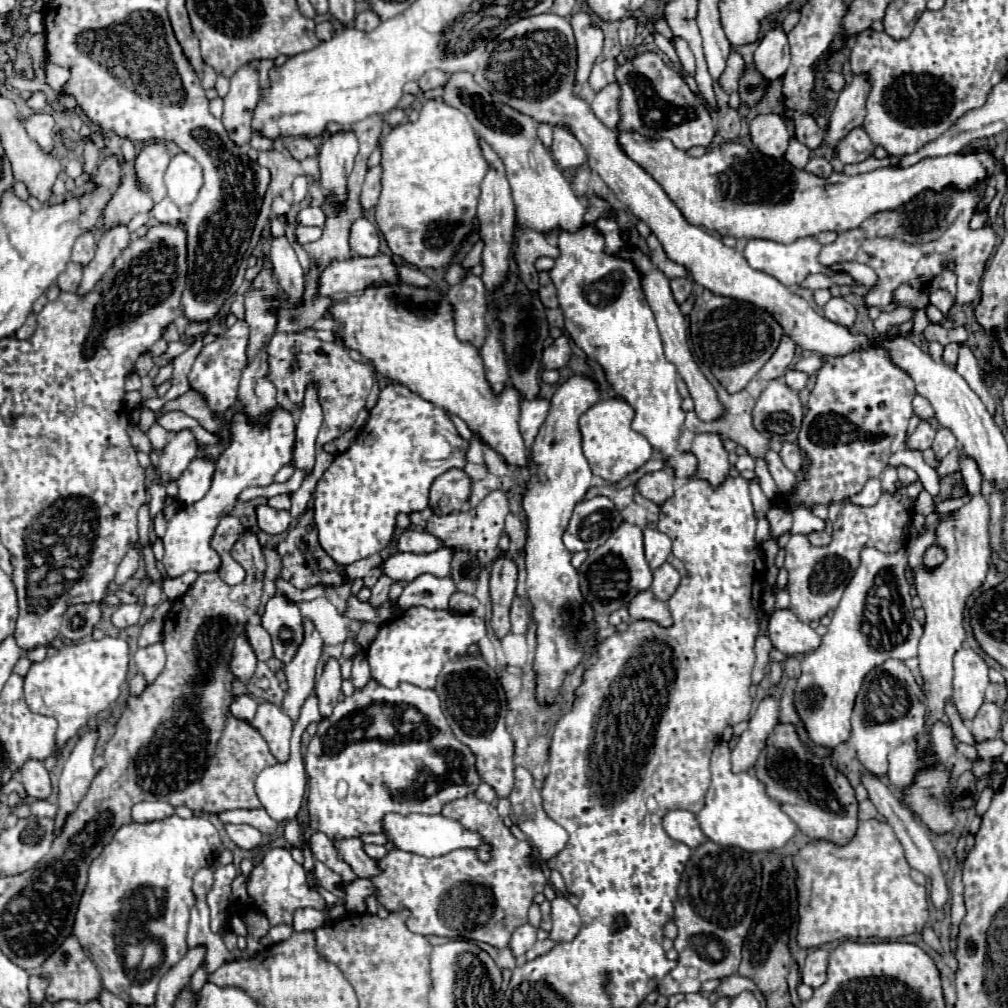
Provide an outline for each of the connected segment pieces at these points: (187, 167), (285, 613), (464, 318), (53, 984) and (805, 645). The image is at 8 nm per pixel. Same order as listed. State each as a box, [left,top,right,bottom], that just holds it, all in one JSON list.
[[165,152,203,208],[261,592,303,664],[445,274,487,350],[35,936,103,1002],[769,610,821,656]]

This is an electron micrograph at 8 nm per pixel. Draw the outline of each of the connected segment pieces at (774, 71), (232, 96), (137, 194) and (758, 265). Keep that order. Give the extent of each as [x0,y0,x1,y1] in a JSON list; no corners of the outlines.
[[755,22,789,82],[223,60,259,146],[103,174,153,228],[743,236,825,288]]

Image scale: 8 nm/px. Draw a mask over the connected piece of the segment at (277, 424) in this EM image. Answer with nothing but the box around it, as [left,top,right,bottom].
[163,408,295,576]

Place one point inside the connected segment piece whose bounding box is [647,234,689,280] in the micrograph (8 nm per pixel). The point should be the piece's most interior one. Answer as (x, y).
(670, 269)

